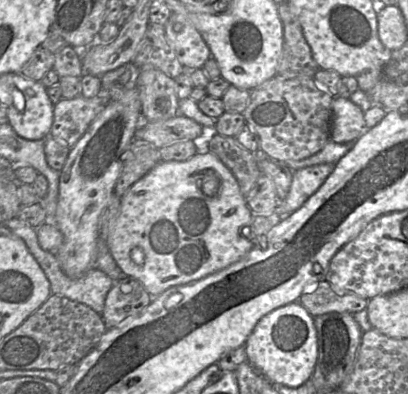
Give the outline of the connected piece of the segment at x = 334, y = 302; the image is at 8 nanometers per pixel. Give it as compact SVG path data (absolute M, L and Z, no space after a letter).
M325 279L307 289L299 298L311 316L337 312L355 314L366 309L368 300L347 290L333 287Z

